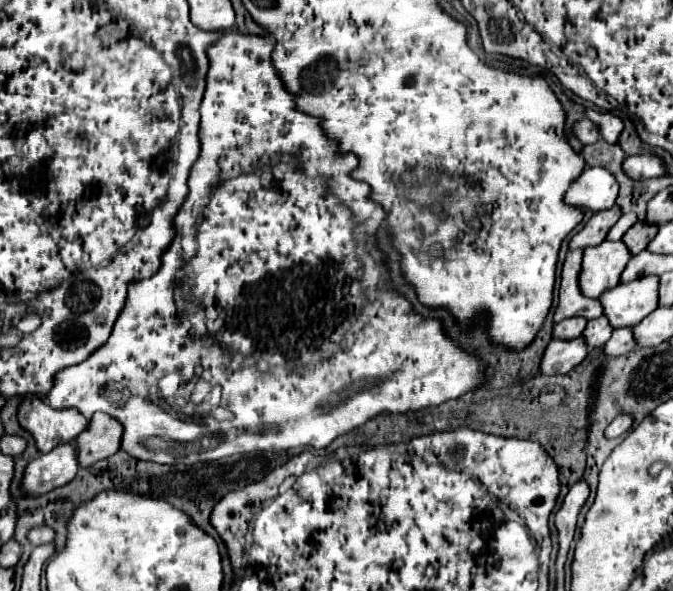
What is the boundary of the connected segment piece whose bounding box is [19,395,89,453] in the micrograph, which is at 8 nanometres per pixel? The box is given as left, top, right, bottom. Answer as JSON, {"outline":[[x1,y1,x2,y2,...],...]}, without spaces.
{"outline":[[35,395,25,397,25,401,19,405,19,423,35,437,37,447,39,447,41,453,51,451,57,445,75,441,89,427,89,419,81,417,81,413,77,409,53,409,51,405,43,403]]}

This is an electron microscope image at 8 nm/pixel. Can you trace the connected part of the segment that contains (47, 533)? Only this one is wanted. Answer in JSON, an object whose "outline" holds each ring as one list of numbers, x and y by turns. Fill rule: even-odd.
{"outline":[[41,525,41,527,35,527,29,531,29,541,33,545,41,545,41,543,51,543,55,539,55,531,47,525]]}

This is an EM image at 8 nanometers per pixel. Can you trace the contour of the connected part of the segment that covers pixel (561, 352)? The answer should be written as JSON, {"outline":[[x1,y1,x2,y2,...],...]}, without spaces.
{"outline":[[583,337,575,339,553,339,543,355,541,361,541,373,543,375,557,375,557,373,569,373,573,367,581,365,589,355,589,347,585,345]]}

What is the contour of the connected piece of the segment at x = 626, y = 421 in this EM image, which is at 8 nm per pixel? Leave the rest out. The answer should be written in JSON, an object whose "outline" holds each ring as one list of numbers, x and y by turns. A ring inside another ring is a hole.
{"outline":[[621,413,621,417,615,417,615,421,607,427,605,431,605,437,619,437,623,433,627,433,633,425,633,417,627,417,627,413]]}

